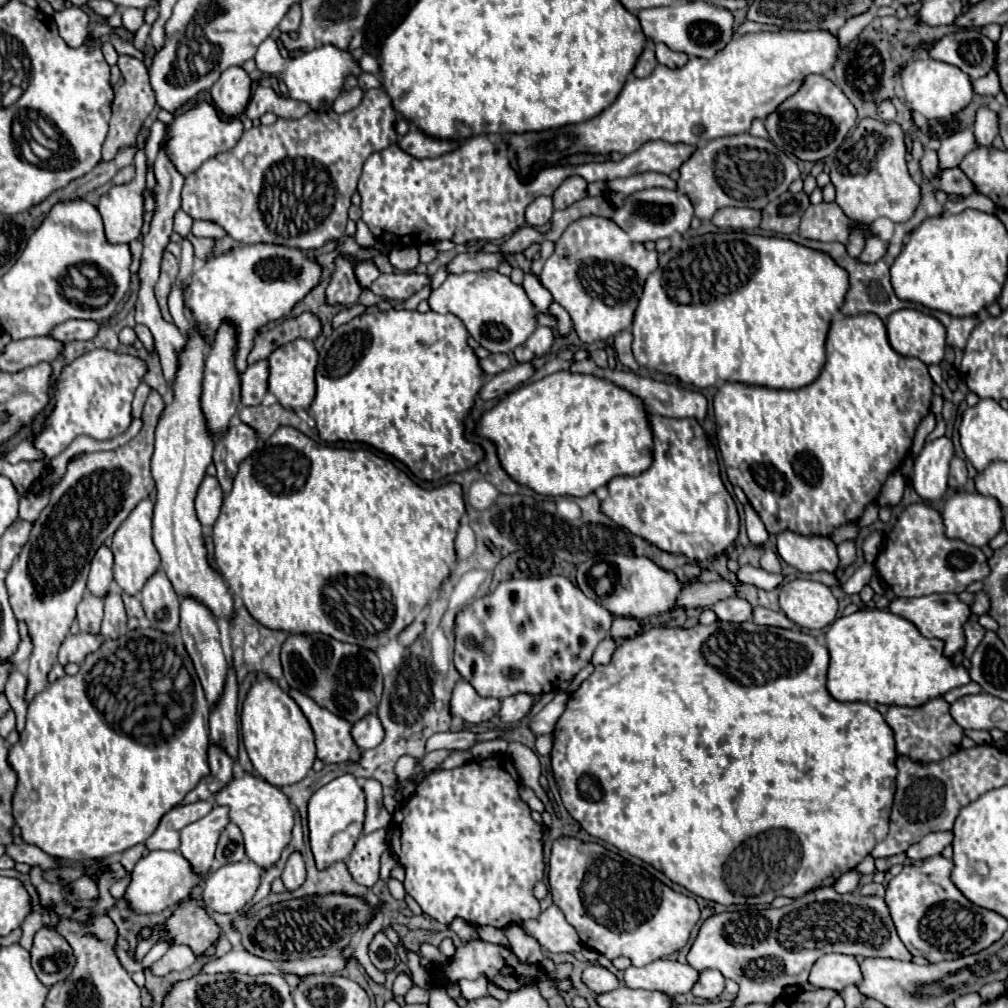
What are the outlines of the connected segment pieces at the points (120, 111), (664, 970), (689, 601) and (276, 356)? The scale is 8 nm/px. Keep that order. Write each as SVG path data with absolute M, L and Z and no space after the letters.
M118 56L118 66L120 66L124 82L122 82L122 86L116 88L116 96L114 96L114 104L112 104L110 130L108 130L108 136L106 136L104 146L102 146L102 160L112 160L122 146L134 144L138 130L142 128L144 120L148 118L148 114L156 106L156 98L154 98L154 92L148 84L148 72L146 72L144 62L134 58L134 56Z
M656 960L648 966L630 966L624 970L624 984L628 988L642 988L650 992L664 992L668 996L686 994L698 980L698 970L678 960Z
M718 580L718 582L708 582L708 584L692 584L688 586L682 594L678 604L684 608L710 608L718 600L732 598L736 596L738 588L734 582L728 580Z
M292 340L286 346L272 352L268 358L270 362L270 386L268 390L278 398L278 402L288 410L308 410L314 394L316 394L316 382L314 382L314 370L316 370L318 352L310 340Z

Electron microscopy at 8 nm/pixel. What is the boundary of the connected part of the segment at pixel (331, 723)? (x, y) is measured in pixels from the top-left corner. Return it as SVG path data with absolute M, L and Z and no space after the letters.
M288 688L288 694L296 700L304 716L308 718L314 734L316 734L316 748L318 760L324 764L340 764L340 762L358 762L360 748L352 738L352 724L344 718L320 708L312 698Z

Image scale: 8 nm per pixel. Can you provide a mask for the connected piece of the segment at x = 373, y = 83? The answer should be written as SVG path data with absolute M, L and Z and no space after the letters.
M362 72L362 74L358 76L358 86L360 86L360 88L364 88L364 90L368 90L368 88L380 88L380 86L382 86L382 82L380 82L380 78L378 78L378 76L372 76L372 74Z

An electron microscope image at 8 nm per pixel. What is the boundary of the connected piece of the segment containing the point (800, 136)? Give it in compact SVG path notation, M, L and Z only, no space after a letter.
M810 74L804 78L800 90L786 98L766 120L766 130L772 142L786 154L792 154L800 160L818 162L826 156L832 156L848 130L856 124L856 110L844 92L824 76Z

